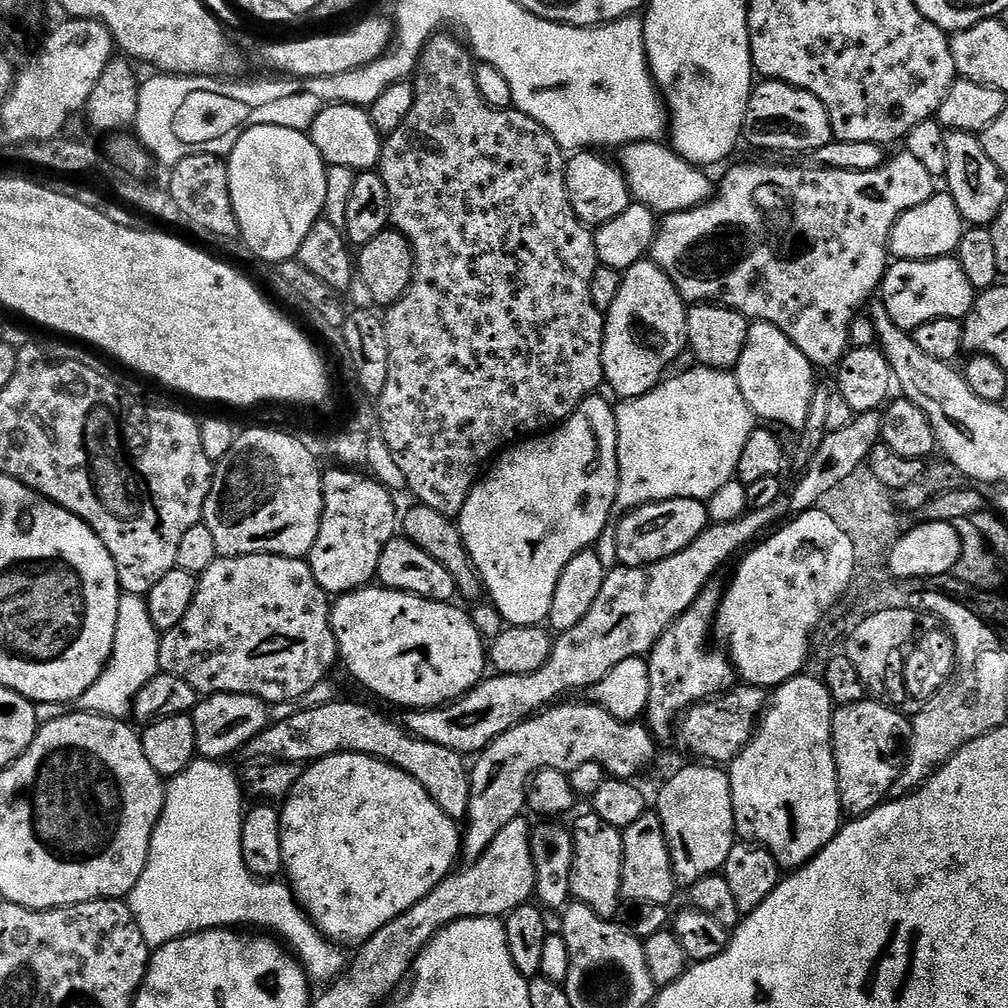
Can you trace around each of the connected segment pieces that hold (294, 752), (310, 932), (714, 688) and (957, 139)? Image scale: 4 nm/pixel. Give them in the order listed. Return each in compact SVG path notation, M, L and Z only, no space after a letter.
M337 698L322 706L300 708L280 721L269 723L242 752L248 760L282 759L297 766L307 766L327 756L336 756L339 752L353 752L363 756L373 756L386 762L414 778L434 798L434 802L451 820L460 822L467 817L470 806L470 768L461 753L447 746L438 746L438 742L426 742L426 738L413 736L403 723L383 716L376 708L368 704L359 704L356 700Z
M203 758L193 759L186 770L182 770L177 776L171 777L167 781L166 791L164 793L164 809L160 814L160 820L156 823L156 828L152 831L152 841L150 842L150 850L148 851L148 861L142 870L142 874L138 878L138 882L132 888L126 897L126 903L129 910L134 914L138 930L142 930L142 938L148 940L149 949L155 950L168 944L171 940L177 940L183 936L191 936L193 932L211 932L222 928L239 929L239 924L245 924L248 930L263 930L265 933L271 934L273 937L279 938L286 945L289 952L300 961L300 967L307 973L309 981L324 980L331 981L333 978L341 975L346 967L346 956L344 956L339 947L328 940L323 934L312 925L304 909L296 902L296 897L292 894L292 889L287 883L281 882L276 878L261 878L252 875L252 871L244 864L244 859L240 853L240 827L244 821L244 813L246 811L245 793L242 791L242 785L235 771L231 772L227 768L227 763L219 760L205 760Z
M707 584L700 591L696 601L660 635L646 657L649 668L646 727L657 741L673 739L678 717L691 704L717 696L719 692L726 692L733 687L734 665L731 659L723 651L720 653L718 649L708 645L708 635L713 635L716 612L720 608L722 588L718 584Z
M945 131L944 146L948 161L944 176L948 185L946 191L954 198L954 206L958 206L960 217L972 226L989 225L1006 201L1004 195L1005 177L1000 175L1000 171L990 158L986 158L986 150L980 145L979 135L971 132L950 132Z

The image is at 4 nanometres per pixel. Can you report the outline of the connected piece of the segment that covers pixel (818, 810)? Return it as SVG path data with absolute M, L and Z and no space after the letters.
M801 674L775 689L766 708L751 740L731 760L727 769L734 802L734 822L737 833L745 841L762 845L780 864L781 869L795 870L813 860L842 827L840 791L832 753L834 705L830 690L826 690L823 680Z

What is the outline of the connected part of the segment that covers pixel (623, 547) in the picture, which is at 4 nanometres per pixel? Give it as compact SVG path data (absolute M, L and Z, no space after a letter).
M660 500L656 504L644 504L641 508L625 511L621 516L624 517L616 528L614 543L616 559L625 568L660 562L662 558L684 550L710 523L703 500Z

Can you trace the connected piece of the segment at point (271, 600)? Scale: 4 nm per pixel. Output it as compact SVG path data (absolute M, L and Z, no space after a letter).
M254 554L253 556L220 556L217 560L206 566L204 572L199 573L192 599L188 601L188 609L182 618L169 632L163 633L160 638L160 671L174 674L174 678L182 678L198 694L215 696L218 692L230 694L246 694L256 696L269 706L284 704L287 700L299 702L306 690L314 690L314 686L325 683L332 663L337 663L336 636L332 633L330 621L329 593L314 582L314 574L310 570L307 559L299 556L271 556L270 554Z

